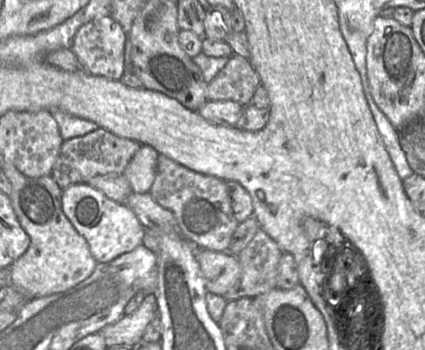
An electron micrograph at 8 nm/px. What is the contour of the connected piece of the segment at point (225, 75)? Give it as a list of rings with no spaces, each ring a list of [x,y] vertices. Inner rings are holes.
[[[232,55],[226,65],[208,83],[207,99],[232,100],[246,106],[252,103],[254,93],[260,84],[260,77],[250,59]]]

